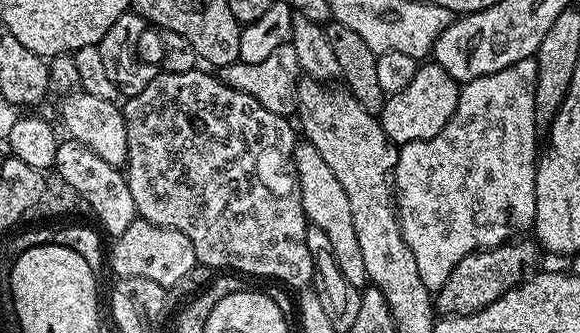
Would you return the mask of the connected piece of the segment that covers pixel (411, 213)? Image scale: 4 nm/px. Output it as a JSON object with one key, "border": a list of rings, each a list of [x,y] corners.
{"border":[[[527,59],[502,71],[496,71],[492,75],[484,75],[465,82],[458,95],[456,111],[452,115],[452,119],[448,119],[444,131],[440,131],[440,135],[432,135],[432,139],[413,141],[399,148],[398,162],[392,178],[392,193],[396,198],[400,231],[404,235],[404,243],[408,243],[408,247],[416,259],[416,268],[420,271],[420,279],[424,279],[424,287],[428,287],[431,291],[437,291],[440,287],[444,287],[448,275],[452,275],[452,267],[456,267],[456,263],[460,263],[460,259],[464,259],[470,253],[495,249],[498,245],[507,244],[511,239],[517,238],[514,237],[517,233],[522,233],[525,229],[527,232],[533,226],[536,215],[536,171],[540,160],[540,149],[534,146],[536,130],[533,103],[537,87],[537,71],[537,62],[534,59]]]}

